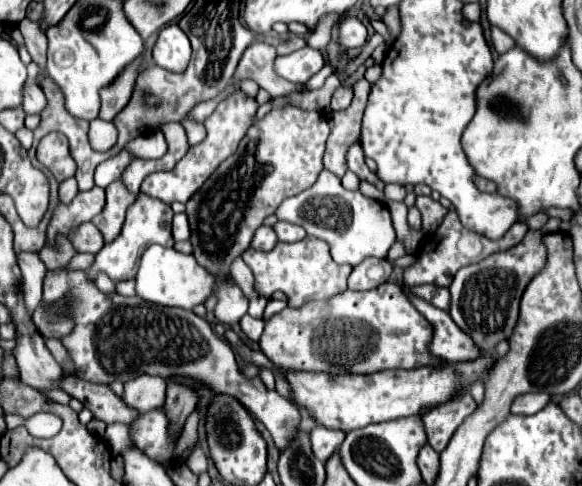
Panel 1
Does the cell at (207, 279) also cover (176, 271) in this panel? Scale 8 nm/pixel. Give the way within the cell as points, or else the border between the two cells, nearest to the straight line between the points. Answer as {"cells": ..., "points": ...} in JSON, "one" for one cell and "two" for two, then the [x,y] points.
{"cells":"one","points":[[178,284]]}

